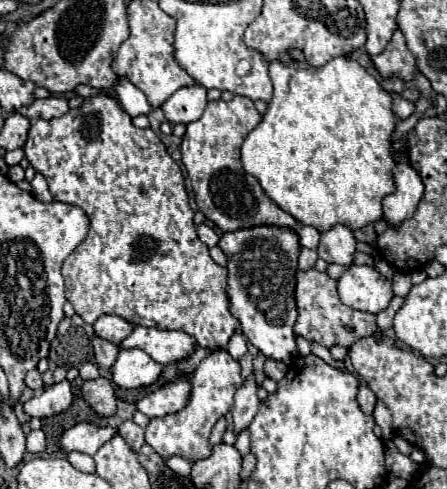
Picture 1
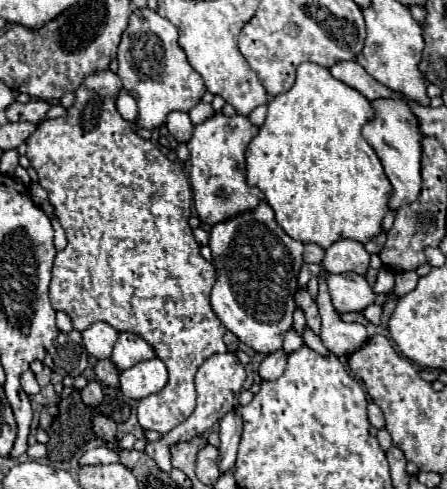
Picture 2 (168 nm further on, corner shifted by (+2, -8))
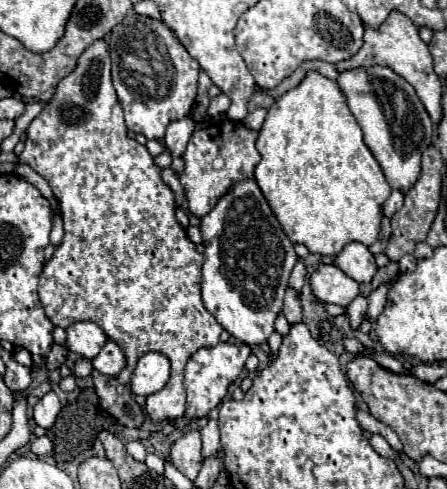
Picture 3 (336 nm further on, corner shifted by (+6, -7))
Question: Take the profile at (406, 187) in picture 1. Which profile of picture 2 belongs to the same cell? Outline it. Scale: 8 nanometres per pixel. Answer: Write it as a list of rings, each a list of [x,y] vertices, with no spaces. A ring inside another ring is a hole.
[[[377,98],[377,100],[371,100],[371,106],[375,110],[375,116],[363,126],[363,138],[377,152],[385,168],[385,174],[393,186],[393,198],[389,206],[397,210],[399,206],[405,206],[417,200],[421,192],[421,138],[423,134],[419,130],[419,120],[411,112],[411,106],[405,102],[405,98]]]

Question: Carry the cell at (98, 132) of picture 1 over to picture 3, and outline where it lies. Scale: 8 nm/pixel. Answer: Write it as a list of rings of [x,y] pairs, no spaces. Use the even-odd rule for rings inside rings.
[[[95,41],[85,49],[75,71],[61,79],[43,113],[31,121],[19,163],[29,165],[49,183],[63,215],[65,237],[61,245],[57,245],[53,257],[45,263],[39,279],[39,299],[47,317],[53,325],[63,329],[77,321],[97,323],[127,355],[127,367],[117,377],[123,385],[129,383],[135,361],[141,355],[149,351],[163,353],[171,363],[171,377],[161,391],[147,397],[145,409],[153,423],[181,417],[187,403],[183,385],[185,363],[201,347],[217,345],[223,327],[203,307],[199,289],[203,255],[197,253],[185,229],[175,219],[175,193],[161,179],[161,167],[155,165],[147,147],[127,137],[123,111],[117,103],[117,93],[113,91],[109,51],[103,41]],[[63,107],[67,107],[67,113],[81,111],[81,117],[75,123],[69,123],[63,115]]]

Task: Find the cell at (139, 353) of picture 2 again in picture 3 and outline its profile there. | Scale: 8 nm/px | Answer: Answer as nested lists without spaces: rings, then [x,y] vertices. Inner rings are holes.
[[[107,341],[107,345],[101,349],[101,353],[93,359],[93,367],[103,375],[117,377],[125,369],[125,351],[117,347],[117,343]]]

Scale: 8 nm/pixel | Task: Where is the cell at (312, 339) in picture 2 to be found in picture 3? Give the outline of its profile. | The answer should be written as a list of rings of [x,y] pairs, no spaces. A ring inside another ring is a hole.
[[[293,289],[287,291],[285,295],[285,305],[283,305],[283,315],[287,317],[287,321],[291,325],[297,325],[301,319],[303,319],[303,309],[301,309],[301,303],[299,303],[299,297]]]

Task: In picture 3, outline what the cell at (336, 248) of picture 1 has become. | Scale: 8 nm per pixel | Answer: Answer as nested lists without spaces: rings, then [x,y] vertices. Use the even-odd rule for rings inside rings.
[[[347,243],[341,253],[335,255],[333,265],[337,265],[345,275],[355,279],[357,283],[367,283],[373,279],[377,265],[373,255],[363,243]]]

